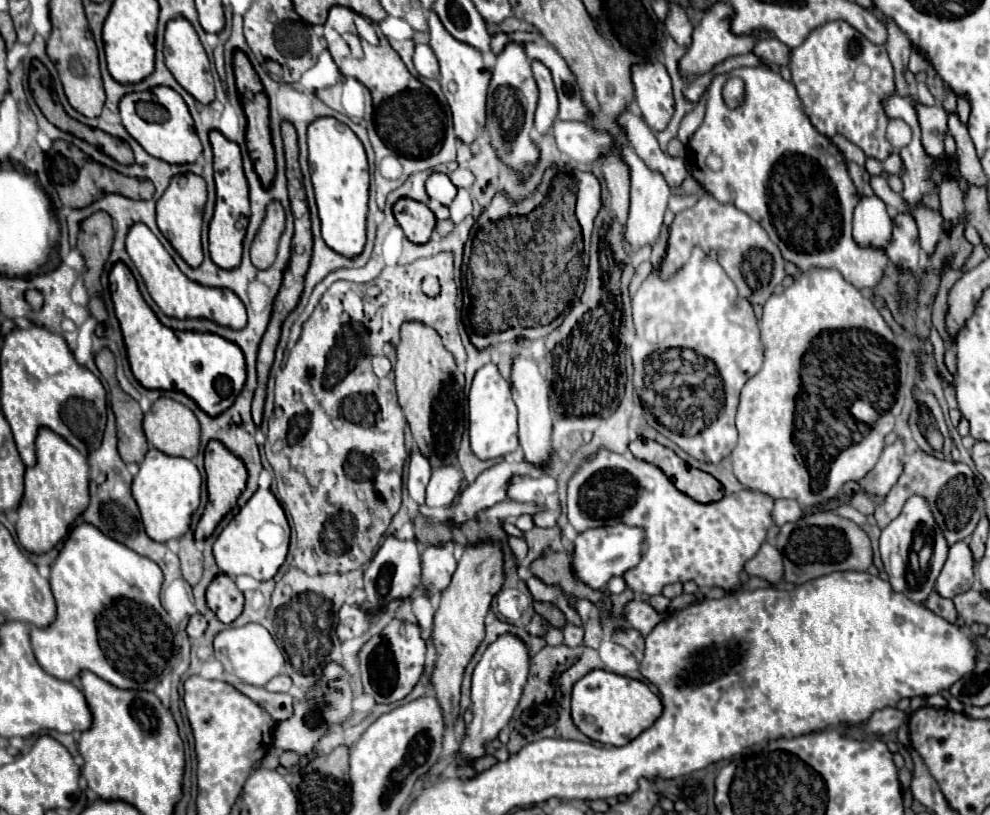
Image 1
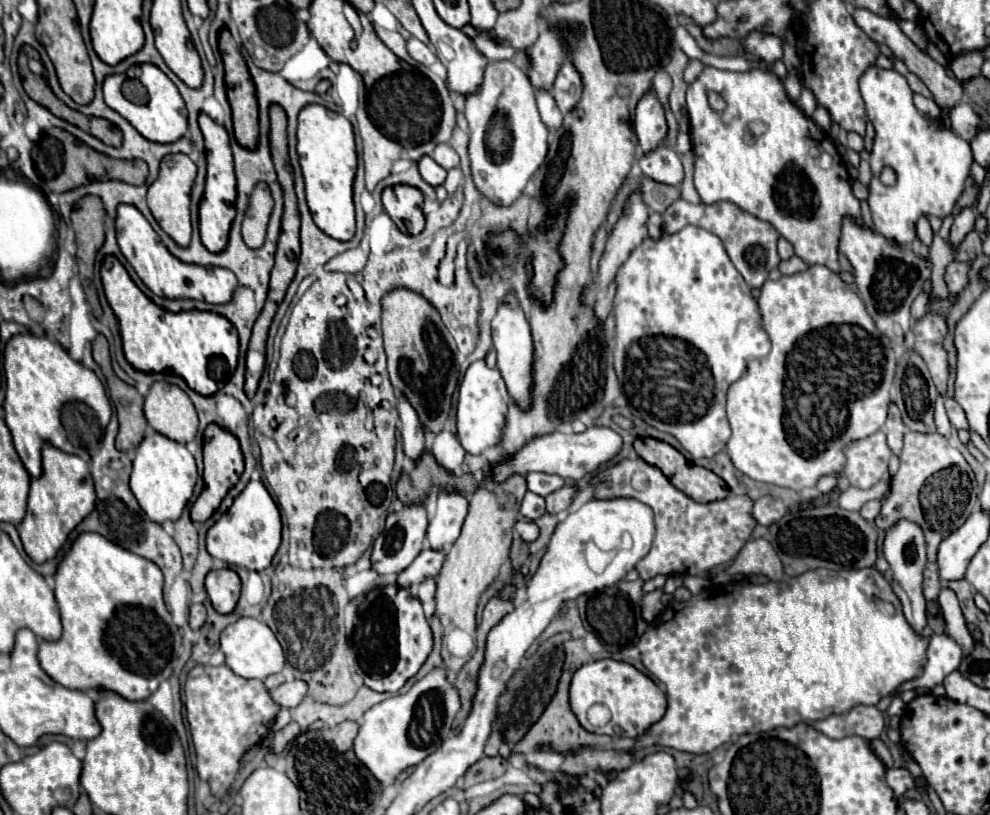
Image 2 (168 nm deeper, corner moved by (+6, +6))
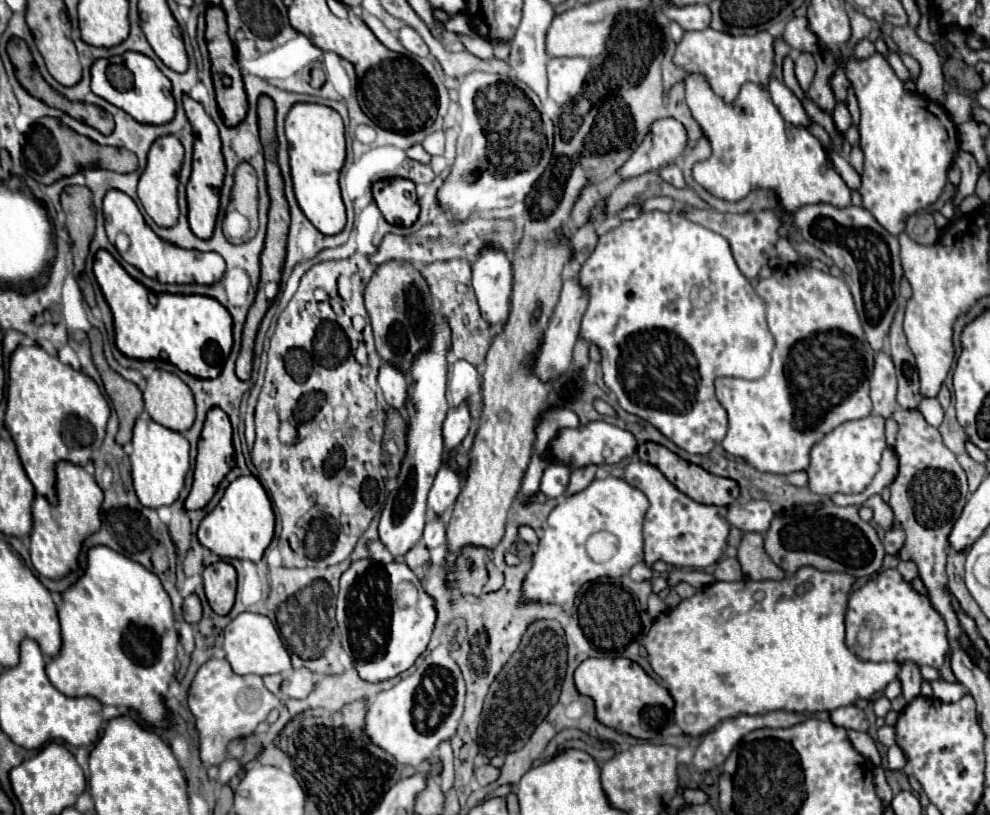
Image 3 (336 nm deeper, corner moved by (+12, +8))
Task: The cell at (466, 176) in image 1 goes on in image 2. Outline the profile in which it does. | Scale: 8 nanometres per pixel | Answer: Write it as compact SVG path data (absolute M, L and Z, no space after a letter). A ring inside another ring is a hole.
M439 143L435 147L435 151L431 153L431 157L445 169L451 169L451 167L457 167L459 165L459 155L455 153L455 149L447 143Z

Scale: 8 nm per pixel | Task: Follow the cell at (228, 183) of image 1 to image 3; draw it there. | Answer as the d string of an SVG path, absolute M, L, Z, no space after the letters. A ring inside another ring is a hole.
M185 95L183 97L183 107L185 107L187 119L189 119L191 127L193 127L193 135L195 135L193 175L191 175L189 185L187 185L189 225L191 225L191 231L199 239L209 239L213 235L215 219L217 219L217 213L219 213L219 193L217 193L217 189L221 189L221 185L223 185L223 173L225 173L225 161L223 161L223 153L221 153L221 139L219 139L217 125L205 113L205 109L201 107L201 103L197 103L189 95Z

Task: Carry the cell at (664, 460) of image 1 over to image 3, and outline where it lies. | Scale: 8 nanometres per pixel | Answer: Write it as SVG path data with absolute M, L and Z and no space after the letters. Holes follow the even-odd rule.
M641 443L637 447L637 455L641 457L641 461L655 465L681 493L689 495L697 503L705 503L705 505L731 505L739 497L739 487L737 487L737 483L733 479L711 475L709 471L701 469L699 465L683 461L681 457L677 457L673 451L669 451L667 447L663 447L659 443Z

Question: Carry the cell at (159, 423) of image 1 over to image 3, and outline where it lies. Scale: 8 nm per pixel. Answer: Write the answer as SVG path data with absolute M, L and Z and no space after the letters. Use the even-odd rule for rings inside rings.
M157 369L147 379L143 401L145 411L153 421L165 425L167 429L177 429L177 433L189 431L195 421L193 393L173 373Z

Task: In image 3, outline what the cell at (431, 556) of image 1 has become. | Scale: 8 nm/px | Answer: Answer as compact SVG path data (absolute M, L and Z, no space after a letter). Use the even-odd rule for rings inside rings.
M441 465L427 499L429 513L433 517L443 517L445 511L455 503L459 491L461 491L461 479L457 477L457 473L453 473L447 465Z

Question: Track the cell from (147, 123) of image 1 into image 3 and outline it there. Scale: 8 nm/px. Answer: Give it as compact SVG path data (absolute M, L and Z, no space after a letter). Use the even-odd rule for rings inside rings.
M127 51L121 59L119 59L119 67L121 71L127 73L121 75L123 83L113 83L115 75L111 75L113 63L109 63L109 59L99 59L93 63L91 67L91 91L95 95L99 95L101 99L109 101L111 105L123 109L125 113L129 113L137 123L143 125L165 125L175 117L175 99L171 95L171 81L159 71L159 67L145 55L135 53L135 51Z

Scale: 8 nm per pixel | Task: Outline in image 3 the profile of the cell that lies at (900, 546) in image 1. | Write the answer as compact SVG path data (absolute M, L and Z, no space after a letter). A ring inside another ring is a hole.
M907 661L905 665L901 665L897 677L899 677L901 685L903 685L903 697L907 699L907 703L913 701L921 693L921 683L923 683L919 667Z

